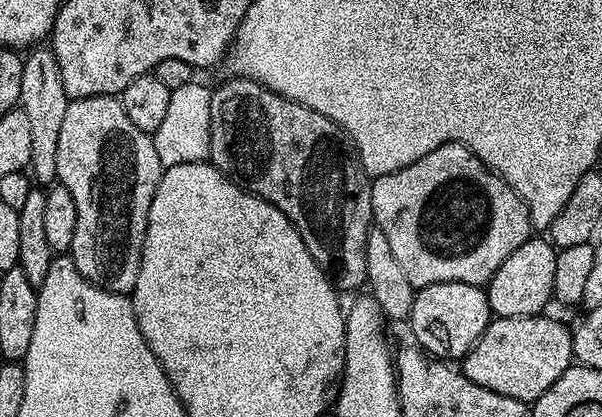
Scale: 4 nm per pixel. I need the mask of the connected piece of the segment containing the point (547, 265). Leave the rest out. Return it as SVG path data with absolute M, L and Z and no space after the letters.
M546 237L528 238L497 272L493 272L487 283L487 303L496 318L534 318L542 315L543 310L553 298L553 275L557 268L557 250Z

